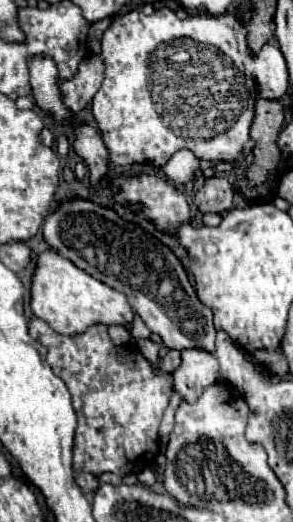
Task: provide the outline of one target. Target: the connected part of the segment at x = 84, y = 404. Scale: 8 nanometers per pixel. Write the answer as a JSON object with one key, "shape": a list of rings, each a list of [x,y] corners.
{"shape":[[[33,317],[29,319],[29,335],[47,347],[47,363],[73,395],[73,409],[79,421],[73,447],[73,471],[87,471],[95,477],[101,473],[123,477],[141,471],[147,465],[147,459],[159,451],[159,425],[173,393],[173,375],[163,373],[159,367],[155,369],[133,343],[115,345],[103,323],[95,323],[79,335],[59,335],[43,319]]]}

